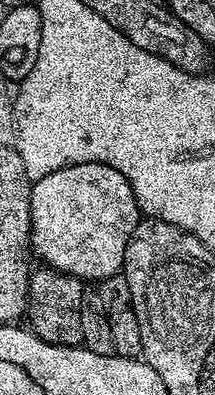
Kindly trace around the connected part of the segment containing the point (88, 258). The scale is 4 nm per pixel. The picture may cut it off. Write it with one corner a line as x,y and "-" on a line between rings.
96,162
73,164
57,172
49,172
49,176
44,178
34,179
31,188
30,249
34,257
36,254
43,261
40,263
44,267
52,270
84,280
108,278
122,271
129,236
133,236
133,228
137,228
140,220
139,205
133,196
133,188
129,188
129,180
125,180
125,176
117,172
117,168

